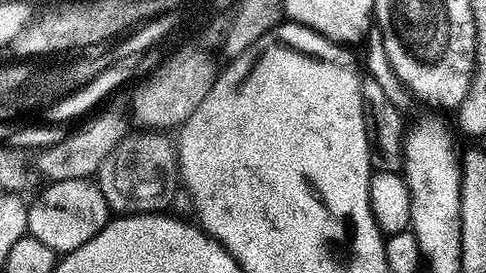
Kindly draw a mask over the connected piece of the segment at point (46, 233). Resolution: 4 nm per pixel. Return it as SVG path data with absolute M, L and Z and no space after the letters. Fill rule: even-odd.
M62 179L43 186L45 189L28 205L28 233L34 239L46 243L58 255L63 255L82 247L108 224L110 210L102 191L95 180Z

